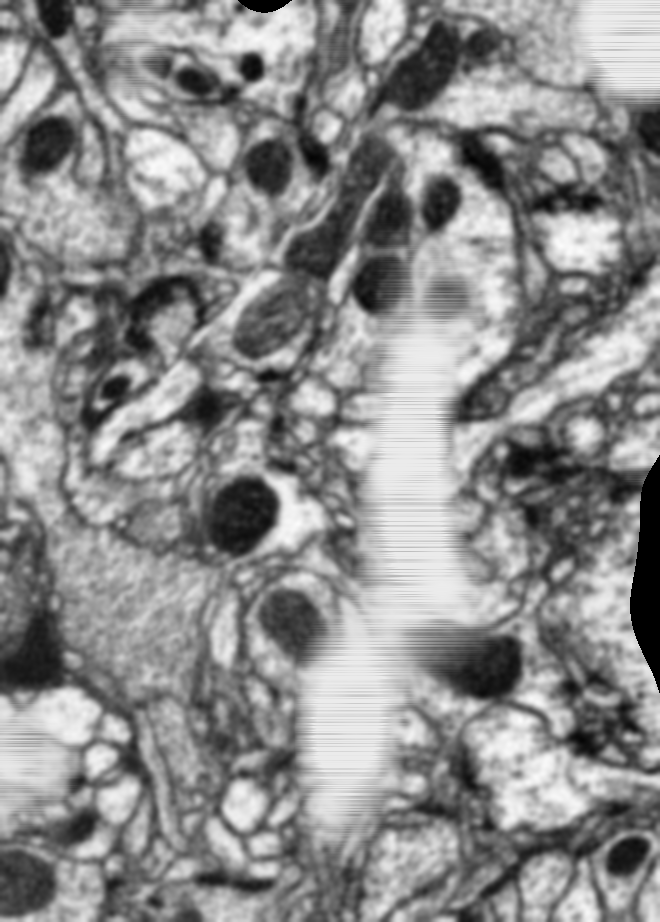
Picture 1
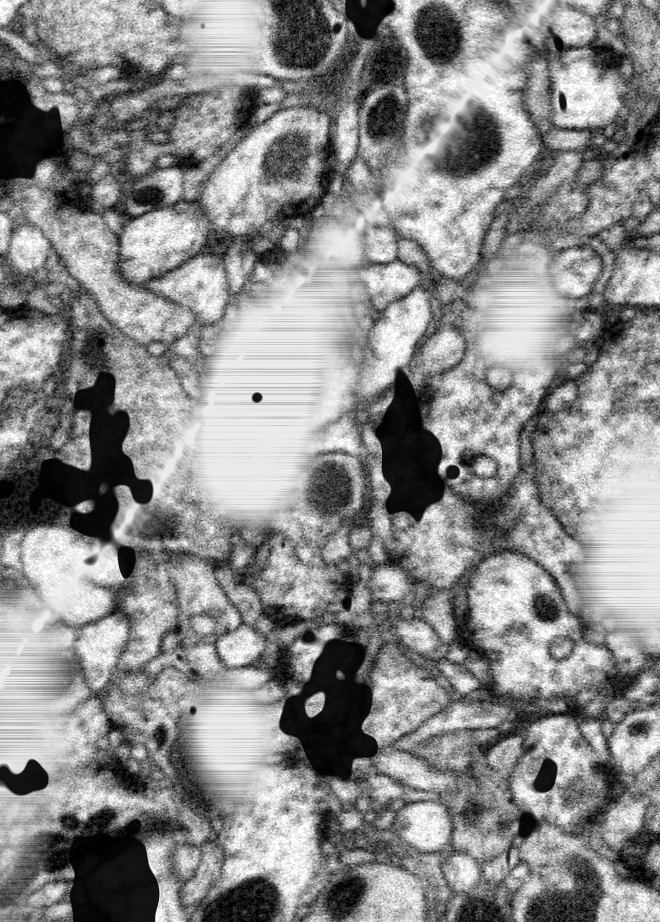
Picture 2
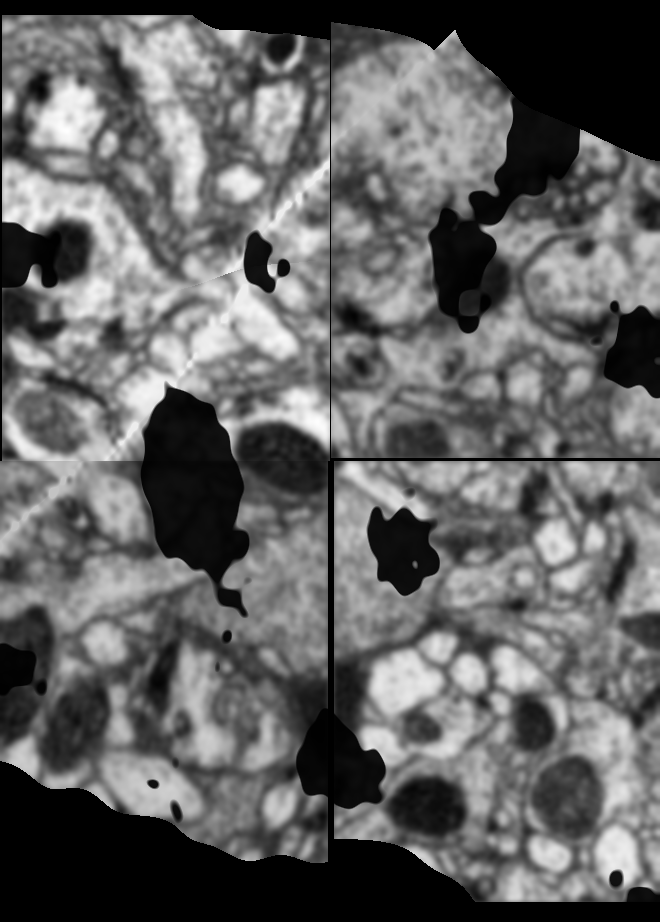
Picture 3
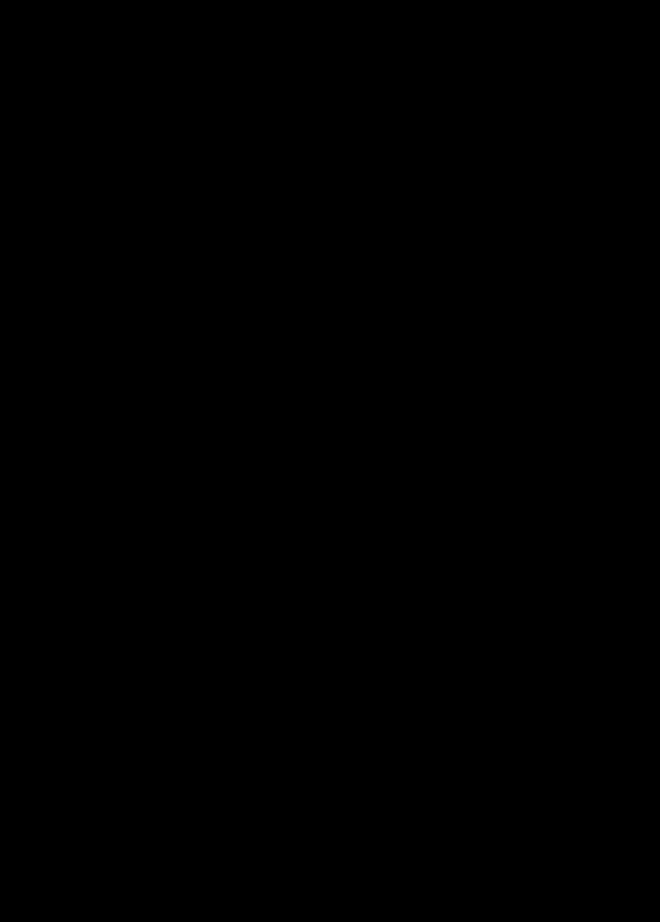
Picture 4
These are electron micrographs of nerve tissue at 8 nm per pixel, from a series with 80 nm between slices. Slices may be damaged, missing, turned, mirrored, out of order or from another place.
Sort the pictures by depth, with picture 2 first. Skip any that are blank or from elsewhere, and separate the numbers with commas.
2, 3, 1

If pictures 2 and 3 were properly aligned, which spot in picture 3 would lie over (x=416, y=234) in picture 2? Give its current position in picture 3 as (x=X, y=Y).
(x=166, y=313)

